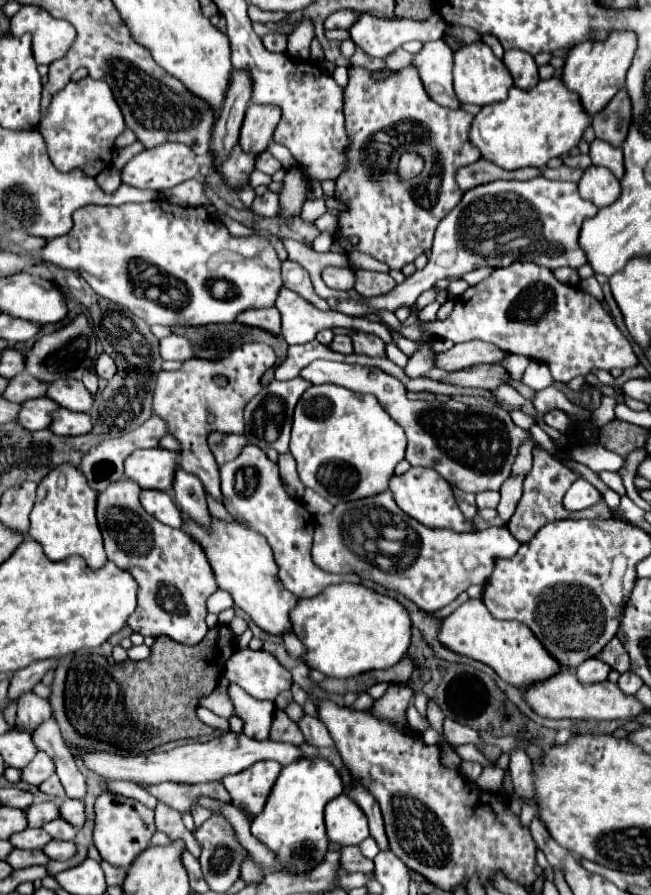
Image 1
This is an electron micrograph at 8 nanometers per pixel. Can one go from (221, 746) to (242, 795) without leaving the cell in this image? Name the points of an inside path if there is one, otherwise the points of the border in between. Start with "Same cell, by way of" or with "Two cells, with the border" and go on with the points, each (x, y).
Two cells, with the border (221, 781), (228, 775), (238, 774), (241, 770), (246, 770), (249, 766), (255, 765), (255, 762), (263, 760), (277, 761), (283, 766)

